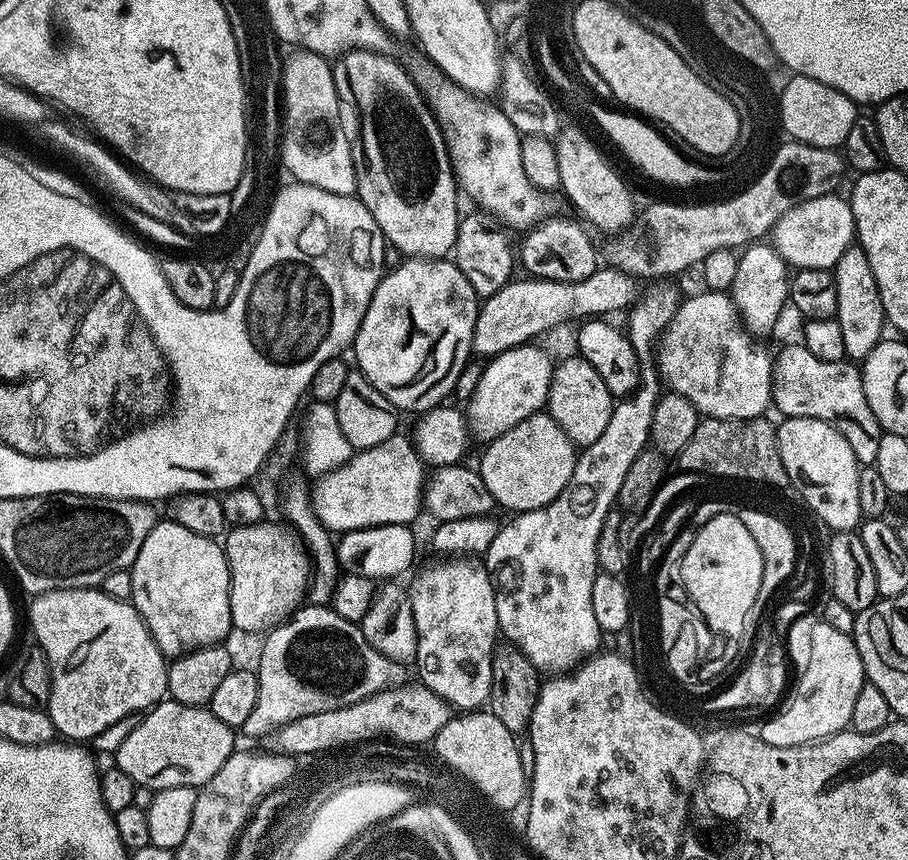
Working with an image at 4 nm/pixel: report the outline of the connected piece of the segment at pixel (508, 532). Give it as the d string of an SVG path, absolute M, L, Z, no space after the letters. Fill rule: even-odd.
M652 366L641 367L640 387L613 407L610 422L606 430L602 430L602 438L587 445L577 455L574 474L566 490L562 490L562 494L558 494L558 498L554 498L554 502L545 508L513 515L512 521L501 527L494 542L490 542L487 552L483 553L483 563L489 573L494 574L496 626L499 635L503 639L505 636L508 639L505 641L519 650L535 666L537 673L571 673L599 649L596 647L600 644L602 633L598 618L594 618L594 606L590 603L590 590L594 590L594 578L598 574L598 534L606 514L613 511L622 478L626 478L626 470L630 470L630 466L634 466L634 458L638 458L638 454L649 447L654 410L661 395L662 381L657 369Z

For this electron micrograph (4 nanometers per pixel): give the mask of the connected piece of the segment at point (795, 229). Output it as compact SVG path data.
M829 194L818 198L810 198L809 200L801 200L793 204L786 214L782 214L782 218L778 221L776 227L772 229L770 240L776 253L784 259L785 264L793 269L827 268L832 270L835 269L838 258L842 258L844 251L853 247L855 236L856 223L852 217L851 203L845 197L843 200L840 194Z

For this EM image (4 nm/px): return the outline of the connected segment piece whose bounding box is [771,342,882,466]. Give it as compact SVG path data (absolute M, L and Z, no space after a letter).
M804 343L788 344L780 353L775 353L772 362L771 403L781 412L781 417L805 416L834 425L842 438L850 442L857 464L875 465L882 429L878 418L874 418L874 410L870 410L870 402L866 402L864 377L855 363L847 359L822 362L822 358L814 358L814 354L806 350Z

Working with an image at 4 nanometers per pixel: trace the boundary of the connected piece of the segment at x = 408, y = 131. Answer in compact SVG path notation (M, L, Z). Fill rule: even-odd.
M357 50L343 57L348 92L356 103L360 119L360 136L353 135L352 161L356 167L356 196L370 210L382 230L385 241L397 247L408 258L444 258L456 241L456 196L458 185L452 172L448 148L432 109L420 95L411 75L391 60L391 55Z

